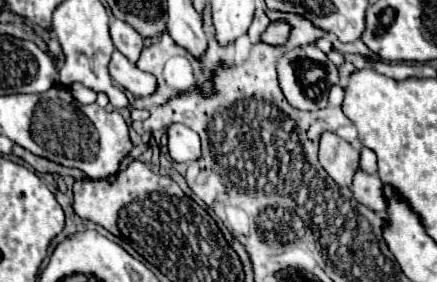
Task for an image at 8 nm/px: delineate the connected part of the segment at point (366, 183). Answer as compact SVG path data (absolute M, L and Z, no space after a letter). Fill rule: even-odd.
M362 170L356 172L352 192L360 204L374 212L386 212L388 210L388 200L384 196L384 184L380 182L378 174L364 174Z

